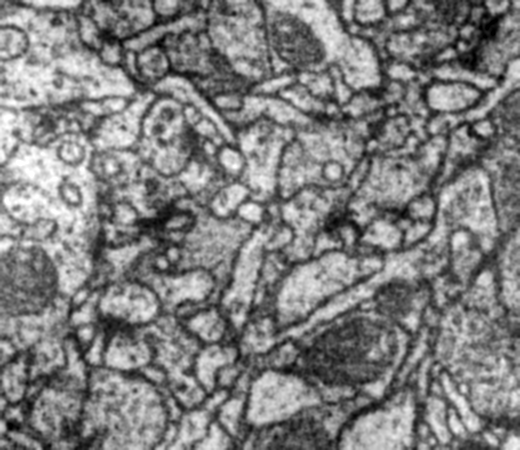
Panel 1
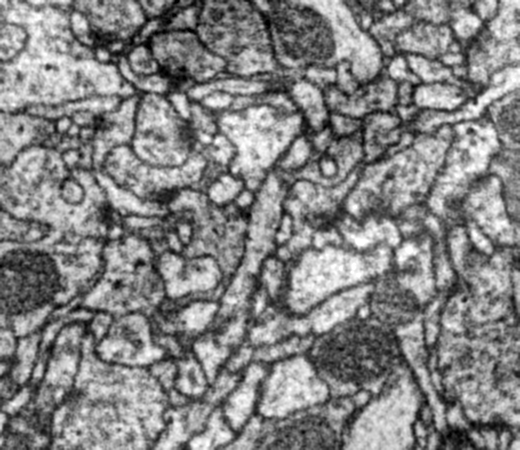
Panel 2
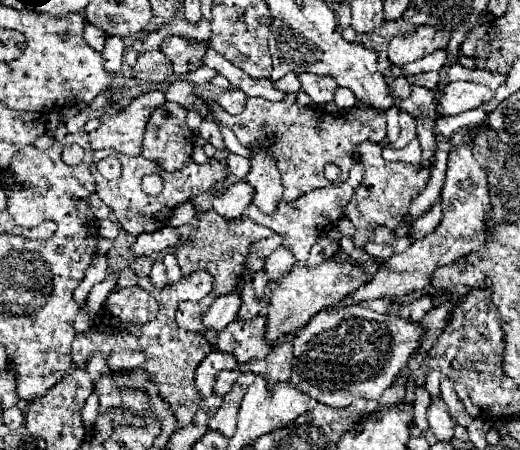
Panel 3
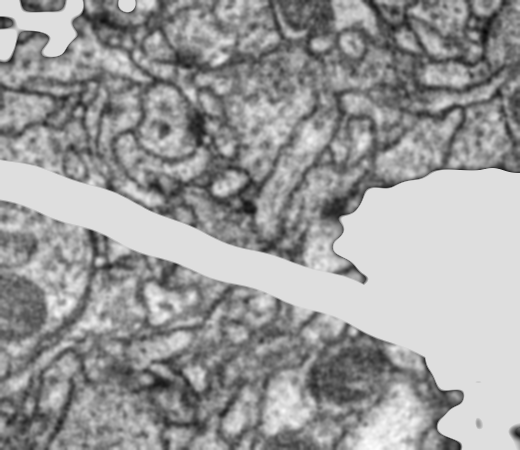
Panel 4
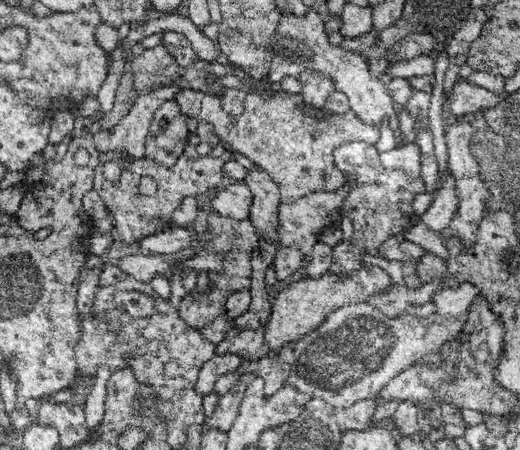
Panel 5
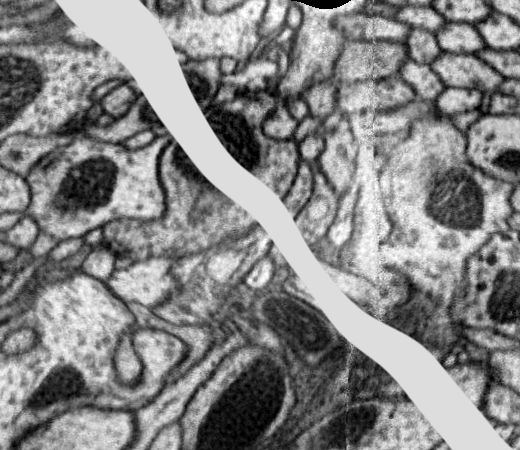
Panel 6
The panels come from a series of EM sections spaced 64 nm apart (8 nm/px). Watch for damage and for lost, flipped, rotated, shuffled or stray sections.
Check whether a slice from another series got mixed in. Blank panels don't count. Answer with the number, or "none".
6

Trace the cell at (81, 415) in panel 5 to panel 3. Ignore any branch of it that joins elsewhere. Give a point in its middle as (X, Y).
(56, 417)

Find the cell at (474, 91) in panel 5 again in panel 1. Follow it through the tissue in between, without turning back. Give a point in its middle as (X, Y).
(441, 97)

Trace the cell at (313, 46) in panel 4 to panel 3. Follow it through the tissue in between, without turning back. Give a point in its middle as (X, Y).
(321, 88)

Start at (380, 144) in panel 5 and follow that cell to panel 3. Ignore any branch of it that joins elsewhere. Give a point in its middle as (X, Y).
(393, 129)

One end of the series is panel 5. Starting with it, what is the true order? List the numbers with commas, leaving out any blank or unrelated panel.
5, 3, 1, 2, 4

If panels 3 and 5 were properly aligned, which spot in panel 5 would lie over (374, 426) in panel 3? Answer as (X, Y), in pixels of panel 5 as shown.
(376, 424)

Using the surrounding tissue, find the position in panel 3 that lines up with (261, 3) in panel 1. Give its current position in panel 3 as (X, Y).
(261, 3)

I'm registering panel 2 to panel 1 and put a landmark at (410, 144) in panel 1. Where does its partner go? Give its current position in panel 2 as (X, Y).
(409, 143)

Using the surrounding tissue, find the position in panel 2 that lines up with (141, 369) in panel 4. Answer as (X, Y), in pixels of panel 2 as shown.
(153, 342)

